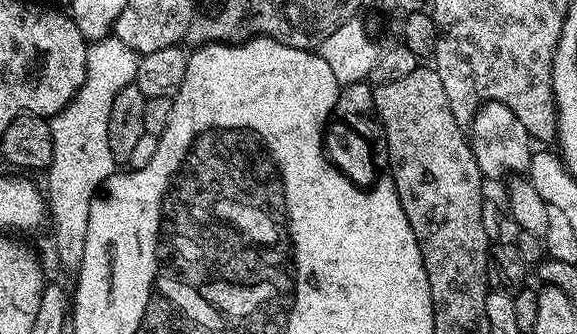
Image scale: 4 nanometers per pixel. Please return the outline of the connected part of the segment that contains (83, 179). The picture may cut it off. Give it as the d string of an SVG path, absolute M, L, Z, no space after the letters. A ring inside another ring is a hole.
M113 35L89 42L86 46L86 78L80 91L61 111L49 118L54 146L44 184L48 194L48 221L51 226L54 224L54 253L59 263L70 271L76 271L84 259L88 215L98 196L94 186L106 177L106 173L114 176L116 172L116 162L108 147L108 119L116 95L124 87L137 82L139 60L139 53Z

